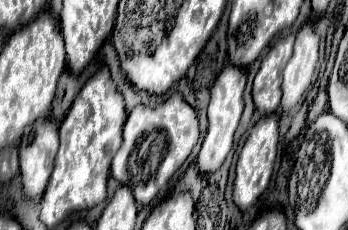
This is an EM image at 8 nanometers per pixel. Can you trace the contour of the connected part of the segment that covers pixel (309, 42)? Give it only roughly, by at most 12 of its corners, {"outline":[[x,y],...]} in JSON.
{"outline":[[309,18],[283,70],[281,110],[293,110],[311,84],[319,34]]}

